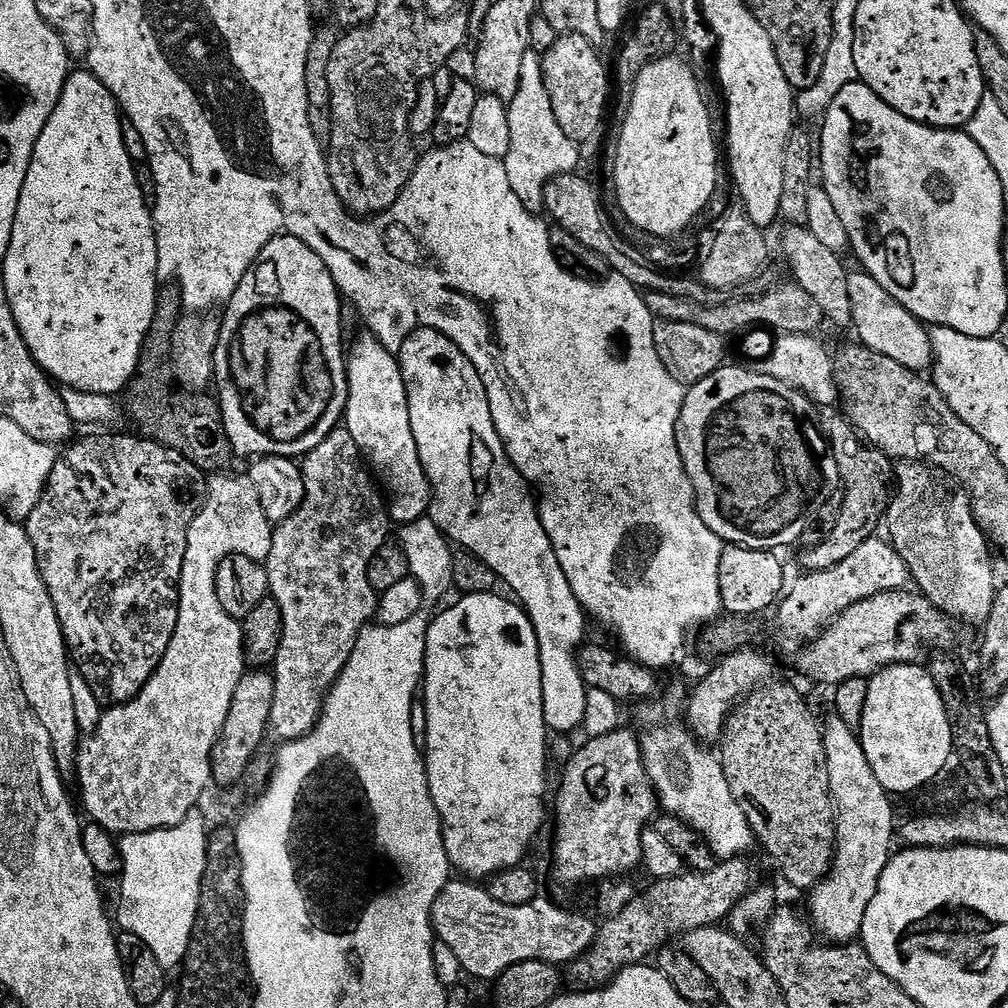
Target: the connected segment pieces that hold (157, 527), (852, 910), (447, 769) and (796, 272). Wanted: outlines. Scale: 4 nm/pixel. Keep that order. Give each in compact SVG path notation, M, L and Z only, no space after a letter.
M139 434L88 436L85 440L78 440L69 443L63 449L65 452L61 451L57 455L56 464L50 470L50 478L46 482L38 506L34 506L34 510L29 514L26 527L30 534L30 542L34 542L34 554L38 558L42 582L46 582L46 590L50 590L54 610L58 610L58 622L62 626L64 641L68 644L71 663L75 671L80 672L82 678L86 678L86 682L90 682L90 690L94 690L101 705L111 706L124 704L127 700L139 696L146 682L150 682L150 678L158 670L166 650L170 650L170 638L174 638L174 630L178 626L180 579L182 562L186 558L188 531L205 502L208 486L205 473L201 472L198 466L194 466L194 462L178 454L178 450L162 446L157 440L149 440Z
M835 714L829 715L826 731L824 732L824 745L826 746L826 758L828 759L828 769L830 770L830 790L832 791L832 806L836 814L836 854L832 857L832 869L829 870L828 875L811 889L810 895L812 896L808 900L808 912L810 917L810 924L813 929L823 939L827 941L829 945L835 946L837 944L851 944L857 939L862 930L862 918L866 918L866 906L870 906L870 898L874 898L874 890L878 890L878 878L882 878L882 870L886 870L888 865L889 856L893 855L894 847L892 848L892 840L894 844L894 833L898 828L898 819L892 813L892 803L894 803L893 797L882 786L882 782L878 782L878 778L874 778L874 770L870 770L870 762L866 762L866 754L862 750L860 745L860 737L850 727L846 726L846 722L842 722L842 718L838 718Z
M496 592L461 595L457 604L452 604L440 617L433 619L426 634L426 658L424 659L424 679L422 681L422 703L426 706L426 734L422 749L424 768L428 772L430 794L434 798L434 806L440 815L440 825L444 827L444 845L448 855L448 863L457 873L467 874L472 878L484 876L491 878L506 868L514 868L525 863L524 855L532 844L532 839L540 832L544 824L544 787L548 780L544 775L550 763L550 733L544 725L542 714L542 662L538 638L534 634L534 626L530 618L507 595L500 596Z
M788 224L785 227L784 237L781 238L780 244L784 247L784 252L788 255L788 264L792 267L791 276L795 283L802 286L802 290L806 290L806 294L810 294L810 298L814 298L814 302L818 302L824 314L825 321L830 325L837 324L840 328L848 328L852 322L852 306L850 304L850 286L848 285L849 269L844 268L841 253L828 249L826 245L818 238L814 238L814 234L810 234L810 230L803 224Z

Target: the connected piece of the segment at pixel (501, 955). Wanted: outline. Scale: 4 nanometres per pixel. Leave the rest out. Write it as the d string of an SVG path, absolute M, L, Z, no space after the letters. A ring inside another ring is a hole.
M464 878L449 879L432 907L432 930L436 933L437 941L454 950L454 955L458 957L458 962L469 977L477 976L480 980L492 982L503 972L510 970L510 966L518 966L518 962L531 960L567 966L579 956L583 956L596 941L597 921L592 921L580 912L567 912L566 909L544 900L545 898L526 902L526 906L502 906L502 902L494 902L494 898L490 898L487 887L480 885L479 888L476 884L479 883L469 882Z

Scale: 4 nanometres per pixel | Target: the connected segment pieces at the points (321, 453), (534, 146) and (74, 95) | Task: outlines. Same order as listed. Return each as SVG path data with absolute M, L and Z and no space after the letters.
M347 427L335 428L326 439L318 442L318 446L314 446L314 450L310 450L308 455L303 457L302 469L305 480L305 500L292 517L288 517L281 524L275 525L272 533L270 554L266 561L268 591L271 599L278 602L278 610L282 610L282 642L280 643L280 649L276 655L274 665L274 675L276 678L274 682L274 706L270 706L270 722L268 723L269 733L273 737L276 735L277 741L280 742L300 740L303 736L315 730L316 724L320 720L320 714L324 710L324 700L328 697L329 690L336 684L336 679L342 674L346 662L350 662L350 654L358 642L360 631L373 623L378 594L368 585L370 558L374 558L374 554L378 554L380 547L383 544L389 543L390 540L390 536L388 536L388 528L390 529L388 504L360 451L358 442L354 442L354 438L350 438Z
M531 50L522 58L522 74L516 83L516 93L512 100L507 101L510 150L503 158L506 178L510 178L510 190L518 194L522 206L533 214L544 207L546 182L558 174L576 172L582 164L578 145L566 138L562 126L558 126L558 118L554 118L554 106L550 106L550 94L546 94L544 85L541 59L541 53Z
M90 70L73 71L64 84L62 94L58 98L58 106L54 106L54 114L50 114L50 122L42 130L38 142L34 146L34 154L30 162L30 170L26 174L26 182L22 186L22 198L18 198L18 214L14 214L14 238L10 238L10 250L3 256L4 272L2 278L6 282L6 294L10 302L10 310L14 314L14 322L35 358L36 365L44 371L57 385L74 390L86 390L94 394L115 397L127 389L132 380L134 370L138 366L138 358L142 350L142 342L154 322L156 309L156 293L158 291L158 246L156 245L156 227L152 221L152 208L149 197L142 194L136 177L137 165L126 154L126 146L122 142L122 113L116 99L102 86L102 82Z

